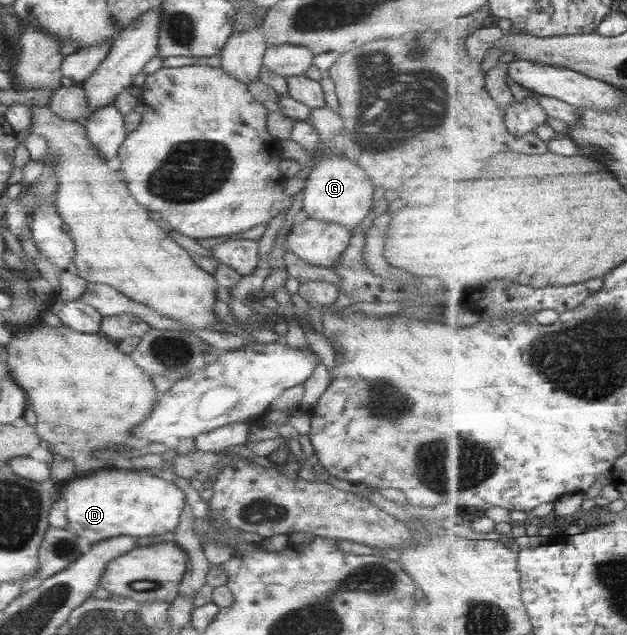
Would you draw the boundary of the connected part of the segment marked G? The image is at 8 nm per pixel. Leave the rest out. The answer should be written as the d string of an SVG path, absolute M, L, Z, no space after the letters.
M336 154L312 165L301 190L300 213L304 217L339 225L351 232L369 215L375 188L371 187L371 181L356 163L347 161L342 154Z

